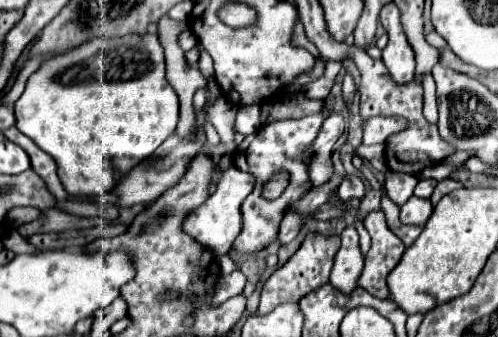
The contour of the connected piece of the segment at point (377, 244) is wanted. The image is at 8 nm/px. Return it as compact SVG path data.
M380 211L368 213L364 225L372 237L372 247L368 255L365 255L358 286L378 299L388 299L390 291L386 285L386 277L400 263L400 257L406 247L388 229L388 225L384 223L384 215L380 215Z

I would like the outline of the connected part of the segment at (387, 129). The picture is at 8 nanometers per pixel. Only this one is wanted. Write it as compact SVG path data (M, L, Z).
M370 117L362 121L364 145L386 143L392 133L408 129L408 121L404 117Z

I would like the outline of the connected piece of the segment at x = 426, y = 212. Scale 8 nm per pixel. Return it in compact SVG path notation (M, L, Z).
M412 197L408 199L402 207L400 207L400 221L406 225L424 225L428 221L428 217L432 215L432 203L430 199L420 199L420 197Z

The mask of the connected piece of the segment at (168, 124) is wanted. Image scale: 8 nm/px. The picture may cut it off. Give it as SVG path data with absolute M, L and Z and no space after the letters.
M156 35L96 37L40 65L16 101L16 127L58 165L68 195L106 195L140 161L148 159L178 125L178 95L164 75L164 49Z

